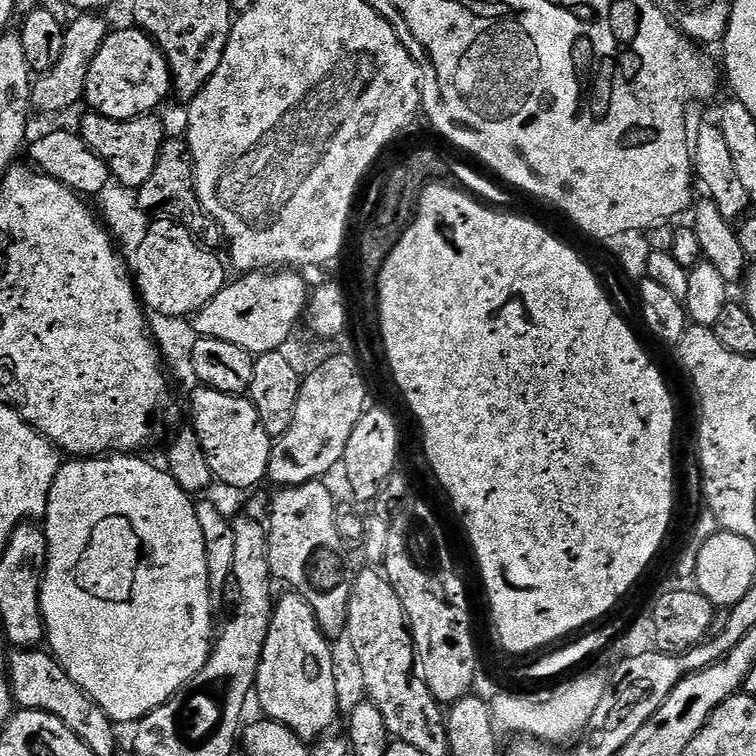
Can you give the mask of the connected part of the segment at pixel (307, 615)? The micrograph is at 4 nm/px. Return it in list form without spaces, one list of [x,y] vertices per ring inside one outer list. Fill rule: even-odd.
[[[291,590],[285,591],[285,596],[275,601],[272,610],[270,632],[266,634],[266,644],[262,646],[262,658],[256,675],[254,700],[260,703],[265,717],[288,727],[298,738],[315,742],[325,733],[331,733],[337,726],[336,719],[342,716],[339,706],[338,690],[335,689],[336,673],[332,644],[324,635],[320,623],[316,621],[314,610],[309,604]]]

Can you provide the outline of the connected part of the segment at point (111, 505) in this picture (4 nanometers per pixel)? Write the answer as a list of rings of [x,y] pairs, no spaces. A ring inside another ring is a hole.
[[[101,454],[95,458],[69,459],[61,463],[54,486],[50,486],[50,498],[42,517],[44,536],[48,539],[48,564],[44,568],[44,577],[40,579],[40,613],[44,619],[47,651],[93,703],[120,726],[139,722],[146,714],[162,706],[175,692],[186,687],[206,666],[214,643],[214,601],[208,581],[206,542],[202,542],[202,526],[198,526],[196,505],[193,497],[178,486],[171,472],[160,468],[147,464],[140,454]]]

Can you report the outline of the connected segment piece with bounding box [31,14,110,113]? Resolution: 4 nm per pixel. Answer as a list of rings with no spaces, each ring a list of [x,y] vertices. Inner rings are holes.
[[[80,14],[72,25],[64,28],[61,57],[52,69],[35,77],[32,86],[31,107],[37,113],[44,111],[60,111],[66,107],[81,103],[84,98],[86,74],[90,70],[90,62],[94,62],[94,54],[108,37],[110,25],[100,14]]]

